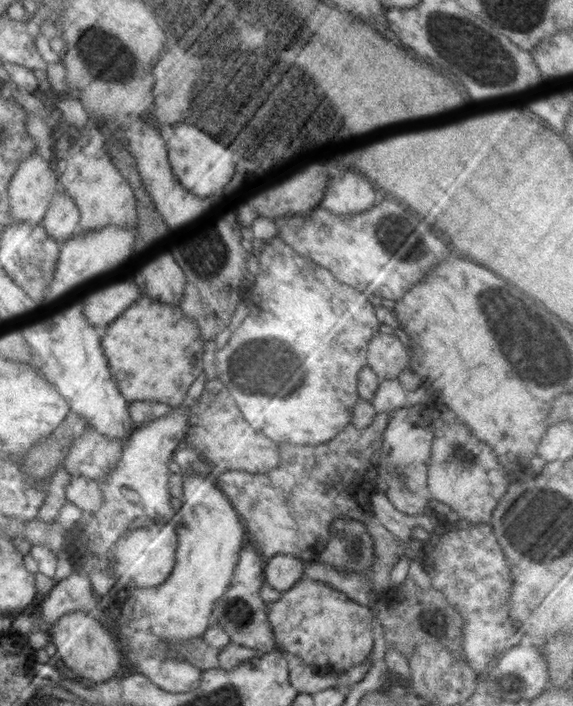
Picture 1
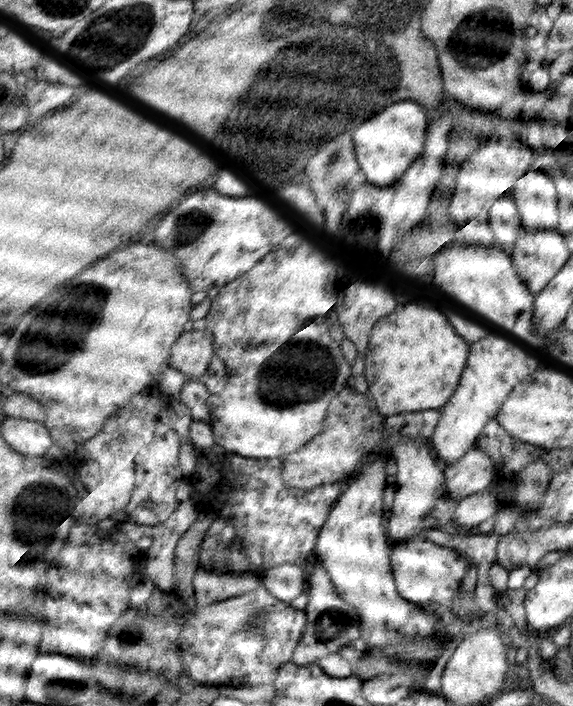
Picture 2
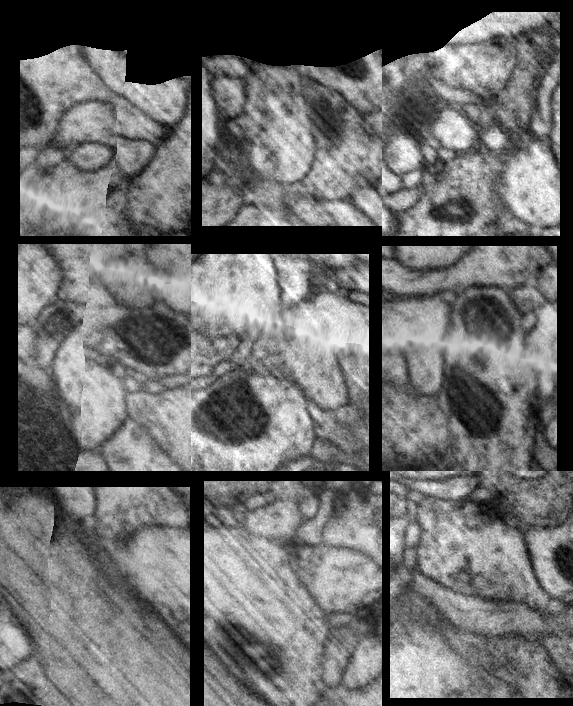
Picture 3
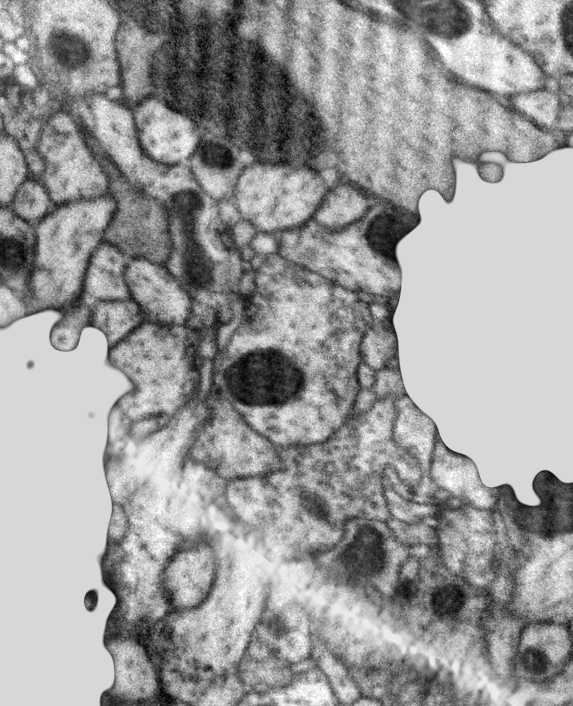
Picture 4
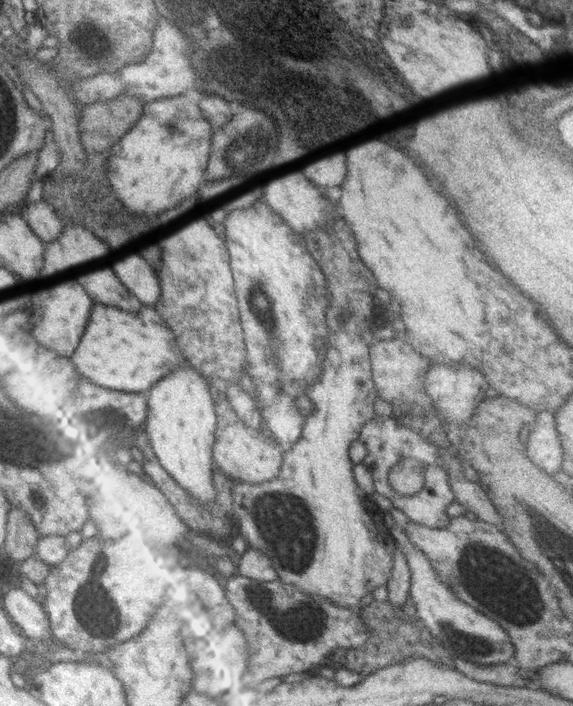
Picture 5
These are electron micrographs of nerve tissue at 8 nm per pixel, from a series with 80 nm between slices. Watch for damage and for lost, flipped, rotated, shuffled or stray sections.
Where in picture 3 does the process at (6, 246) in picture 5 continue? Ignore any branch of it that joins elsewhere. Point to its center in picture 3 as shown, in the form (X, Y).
(87, 122)

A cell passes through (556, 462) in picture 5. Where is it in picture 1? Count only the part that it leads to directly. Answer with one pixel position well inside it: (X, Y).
(561, 443)

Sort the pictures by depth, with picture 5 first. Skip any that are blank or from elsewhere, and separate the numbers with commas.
5, 3, 2, 1, 4

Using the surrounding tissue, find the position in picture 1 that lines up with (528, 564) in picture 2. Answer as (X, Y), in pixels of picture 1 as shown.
(33, 550)

